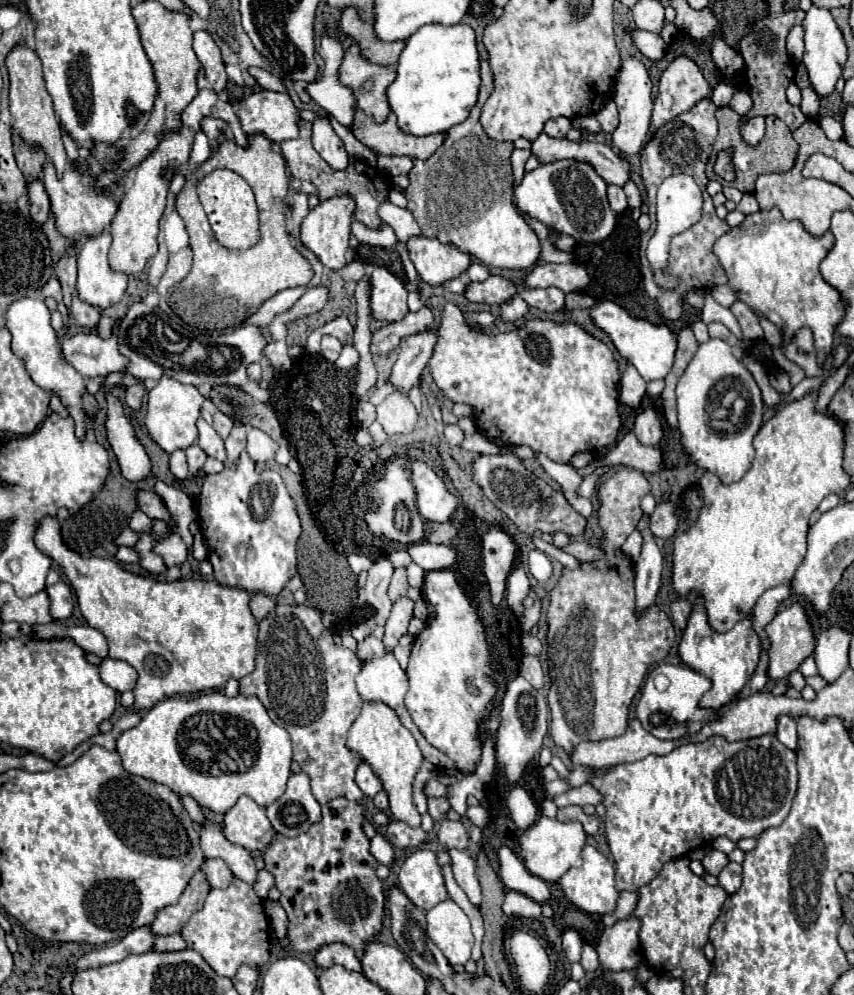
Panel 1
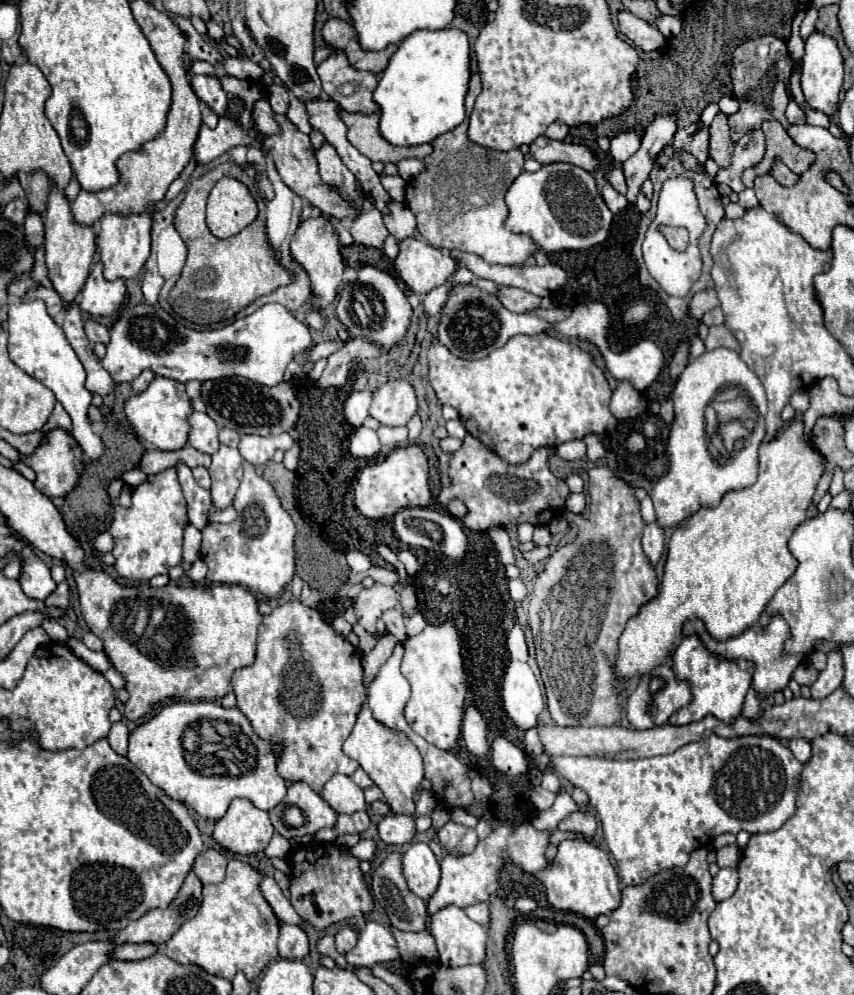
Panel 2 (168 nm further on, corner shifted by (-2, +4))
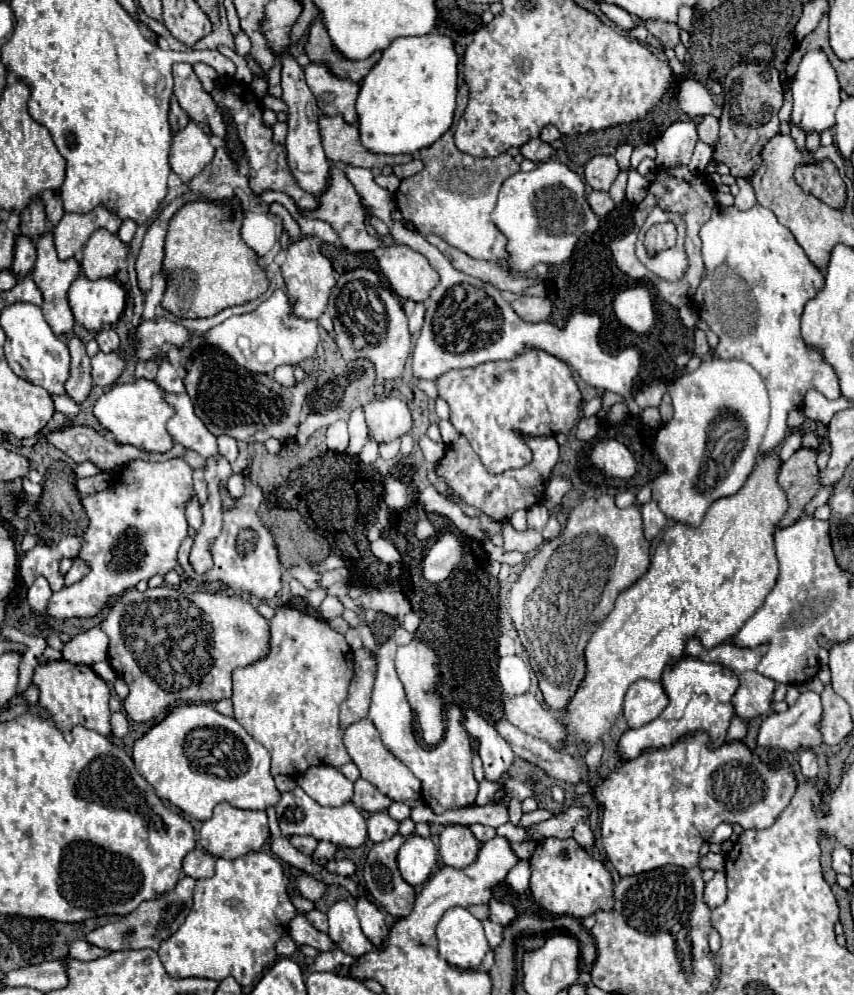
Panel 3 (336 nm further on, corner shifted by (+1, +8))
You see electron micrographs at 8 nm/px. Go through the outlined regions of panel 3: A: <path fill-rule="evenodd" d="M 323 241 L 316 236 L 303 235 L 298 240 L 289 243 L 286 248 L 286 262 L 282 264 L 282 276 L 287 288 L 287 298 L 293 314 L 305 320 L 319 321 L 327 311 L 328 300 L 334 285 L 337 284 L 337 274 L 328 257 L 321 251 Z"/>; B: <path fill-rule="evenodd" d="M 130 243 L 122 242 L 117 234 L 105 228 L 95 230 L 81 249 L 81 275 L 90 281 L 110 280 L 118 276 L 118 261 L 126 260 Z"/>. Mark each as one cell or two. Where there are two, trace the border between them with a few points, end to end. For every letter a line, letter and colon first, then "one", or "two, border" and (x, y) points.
A: one
B: one

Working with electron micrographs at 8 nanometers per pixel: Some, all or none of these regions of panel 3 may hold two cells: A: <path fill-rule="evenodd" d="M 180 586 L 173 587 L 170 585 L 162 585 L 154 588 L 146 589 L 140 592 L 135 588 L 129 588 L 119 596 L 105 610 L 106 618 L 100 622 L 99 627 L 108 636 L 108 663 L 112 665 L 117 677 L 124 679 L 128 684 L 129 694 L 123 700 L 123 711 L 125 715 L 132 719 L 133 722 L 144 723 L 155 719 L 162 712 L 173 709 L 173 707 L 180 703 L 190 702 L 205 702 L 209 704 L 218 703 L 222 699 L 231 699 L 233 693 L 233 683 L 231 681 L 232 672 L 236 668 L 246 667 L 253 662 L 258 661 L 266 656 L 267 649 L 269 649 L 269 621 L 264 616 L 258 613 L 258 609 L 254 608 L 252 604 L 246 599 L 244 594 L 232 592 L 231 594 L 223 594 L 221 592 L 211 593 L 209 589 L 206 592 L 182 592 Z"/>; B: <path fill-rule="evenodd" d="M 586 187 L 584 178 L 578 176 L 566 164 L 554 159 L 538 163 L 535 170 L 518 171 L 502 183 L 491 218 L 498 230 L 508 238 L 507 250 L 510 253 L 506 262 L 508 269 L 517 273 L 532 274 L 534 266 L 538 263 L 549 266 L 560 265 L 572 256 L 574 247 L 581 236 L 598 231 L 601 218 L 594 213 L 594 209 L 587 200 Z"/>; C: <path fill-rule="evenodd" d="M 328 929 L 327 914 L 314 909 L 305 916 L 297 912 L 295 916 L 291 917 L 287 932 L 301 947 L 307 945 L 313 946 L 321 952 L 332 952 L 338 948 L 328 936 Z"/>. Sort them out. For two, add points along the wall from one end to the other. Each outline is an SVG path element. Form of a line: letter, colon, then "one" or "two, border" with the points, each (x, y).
A: one
B: one
C: two, border (305, 916), (318, 930), (326, 933)

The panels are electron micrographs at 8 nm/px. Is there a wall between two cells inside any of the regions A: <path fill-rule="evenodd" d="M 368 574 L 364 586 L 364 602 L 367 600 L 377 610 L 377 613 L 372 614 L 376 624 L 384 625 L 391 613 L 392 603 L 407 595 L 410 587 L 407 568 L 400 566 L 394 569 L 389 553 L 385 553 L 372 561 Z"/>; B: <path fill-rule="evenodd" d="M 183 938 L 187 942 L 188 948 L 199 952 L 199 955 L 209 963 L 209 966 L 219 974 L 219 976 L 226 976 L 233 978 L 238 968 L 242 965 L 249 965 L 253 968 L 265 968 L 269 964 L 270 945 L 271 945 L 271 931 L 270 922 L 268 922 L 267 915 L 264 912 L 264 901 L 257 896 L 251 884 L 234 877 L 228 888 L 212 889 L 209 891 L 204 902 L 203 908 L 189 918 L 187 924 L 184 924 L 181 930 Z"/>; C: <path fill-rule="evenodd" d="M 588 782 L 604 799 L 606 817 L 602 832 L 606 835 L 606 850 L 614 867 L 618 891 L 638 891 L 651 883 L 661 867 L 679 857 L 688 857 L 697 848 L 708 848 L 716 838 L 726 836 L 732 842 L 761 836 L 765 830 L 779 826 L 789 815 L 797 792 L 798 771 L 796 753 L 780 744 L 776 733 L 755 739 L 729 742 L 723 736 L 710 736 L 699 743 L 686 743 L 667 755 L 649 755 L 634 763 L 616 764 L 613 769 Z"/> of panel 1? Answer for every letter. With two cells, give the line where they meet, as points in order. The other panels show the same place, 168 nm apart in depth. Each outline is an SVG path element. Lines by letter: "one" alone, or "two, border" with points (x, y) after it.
A: two, border (394, 569), (387, 586), (387, 594), (392, 602)
B: one
C: one

